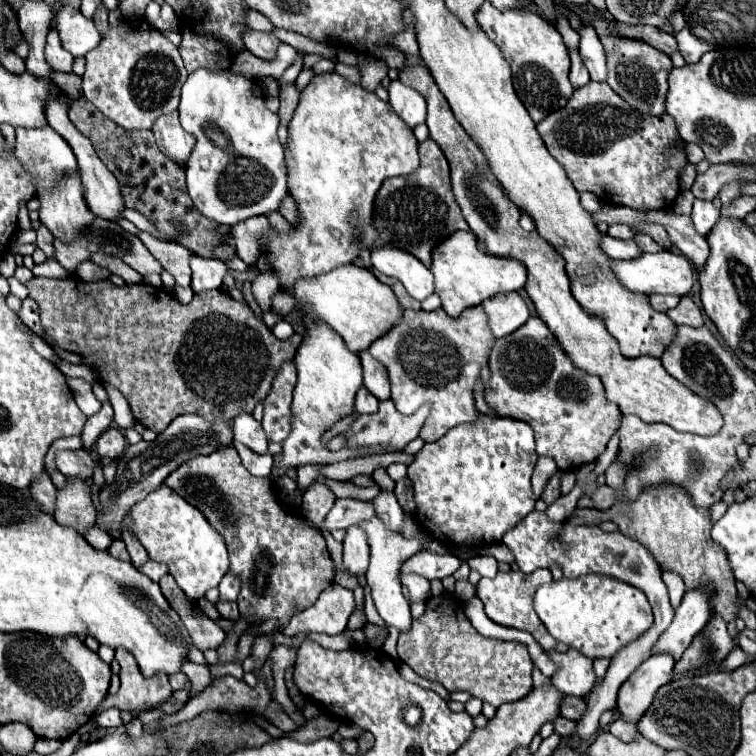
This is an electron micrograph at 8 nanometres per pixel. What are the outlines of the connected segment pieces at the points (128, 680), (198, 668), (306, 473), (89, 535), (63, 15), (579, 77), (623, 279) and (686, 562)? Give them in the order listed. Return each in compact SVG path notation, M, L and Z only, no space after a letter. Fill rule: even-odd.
M117 648L115 658L121 664L121 674L119 674L121 688L103 706L119 708L119 710L137 710L137 708L157 706L171 696L173 688L169 684L167 674L155 674L151 678L143 676L133 654L125 648Z
M183 662L181 670L189 676L191 680L191 696L199 694L205 686L211 684L211 674L209 674L209 666L201 666L201 664L195 664L195 662Z
M304 465L297 467L297 486L307 489L315 480L323 475L320 472L321 465Z
M97 526L87 528L83 536L85 536L85 540L87 540L93 548L97 548L97 550L107 550L109 544L113 542L113 538L111 538L105 530L101 530L101 528L97 528Z
M63 6L55 14L55 24L59 32L61 44L65 50L69 50L75 58L85 56L89 50L93 50L101 42L101 34L97 32L91 18L85 18L79 10L71 6Z
M571 52L571 76L569 78L571 78L571 84L575 88L581 88L581 86L585 86L589 82L589 72L583 66L583 62L581 62L577 52Z
M669 250L657 252L657 254L641 254L637 258L631 260L611 260L611 268L615 272L615 276L619 278L619 282L631 290L631 292L639 292L639 294L677 294L677 296L685 296L693 282L695 282L695 270L691 266L691 262L685 256L673 254Z
M663 482L657 486L643 488L635 500L619 502L619 506L611 506L609 520L619 526L619 532L627 534L629 538L641 542L647 550L651 550L651 554L655 556L657 564L663 566L663 570L681 574L687 590L691 590L691 586L705 584L705 580L711 580L717 590L717 594L713 596L713 612L725 618L729 632L733 634L733 638L737 638L735 576L729 566L725 550L711 538L713 520L709 508L695 506L691 494L681 486Z

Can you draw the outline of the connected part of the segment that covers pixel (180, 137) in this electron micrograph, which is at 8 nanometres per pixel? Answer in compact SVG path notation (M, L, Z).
M177 110L157 118L153 124L153 134L155 134L155 142L157 142L159 150L167 158L171 158L175 162L187 162L187 158L195 146L195 136L183 130L183 126L179 124Z

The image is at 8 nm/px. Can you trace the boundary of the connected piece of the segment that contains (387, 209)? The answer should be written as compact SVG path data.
M427 138L419 144L421 166L409 176L397 176L383 182L375 196L373 206L373 226L379 232L373 248L381 246L395 246L407 250L415 258L419 258L425 266L431 266L431 252L439 246L447 236L457 230L469 230L459 204L451 192L449 182L449 164L443 156L441 148Z

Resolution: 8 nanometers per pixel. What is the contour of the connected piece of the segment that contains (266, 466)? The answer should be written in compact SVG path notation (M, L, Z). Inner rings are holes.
M233 442L235 450L239 452L241 460L243 460L243 466L255 474L255 476L269 476L271 474L271 466L273 466L273 456L271 454L257 454L253 450L249 450L247 446L239 444L239 442Z

